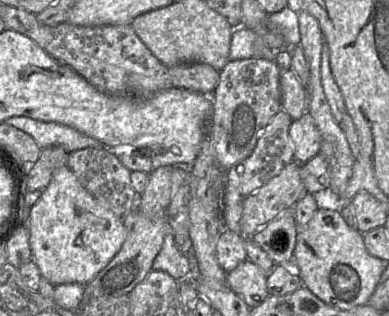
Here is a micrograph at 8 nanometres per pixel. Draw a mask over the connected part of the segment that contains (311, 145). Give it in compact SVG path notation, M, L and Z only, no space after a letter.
M306 111L299 119L292 120L289 127L294 160L305 163L316 156L320 150L321 136L313 117Z

